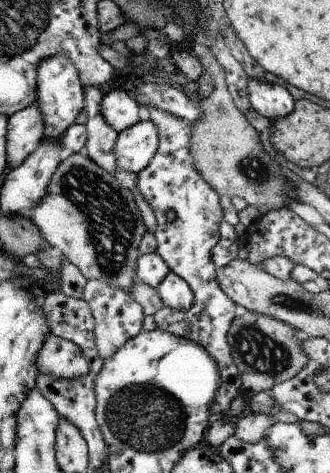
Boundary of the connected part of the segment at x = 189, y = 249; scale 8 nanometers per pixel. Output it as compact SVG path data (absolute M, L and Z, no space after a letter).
M147 106L151 121L156 122L159 130L159 148L149 165L138 173L137 189L151 206L156 217L154 236L157 240L157 253L169 266L171 272L184 278L191 286L195 301L186 310L171 309L164 305L154 315L160 330L201 344L211 355L222 377L219 392L216 393L210 416L226 418L232 408L233 400L252 397L245 390L240 368L232 357L232 348L228 344L228 333L232 321L236 319L235 304L220 288L216 278L216 264L211 261L211 249L219 243L220 223L224 213L220 204L220 194L216 192L197 171L191 155L191 123L185 125L177 116L168 111Z

